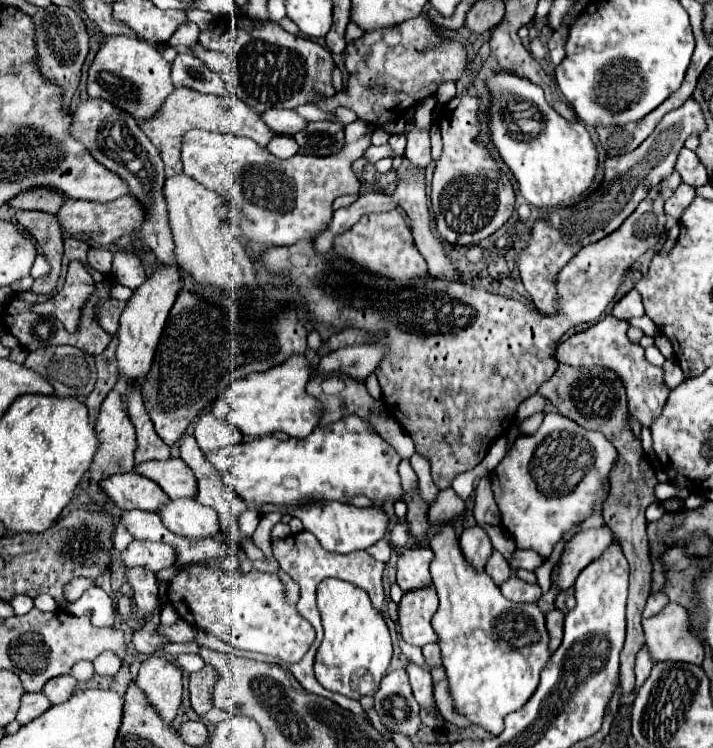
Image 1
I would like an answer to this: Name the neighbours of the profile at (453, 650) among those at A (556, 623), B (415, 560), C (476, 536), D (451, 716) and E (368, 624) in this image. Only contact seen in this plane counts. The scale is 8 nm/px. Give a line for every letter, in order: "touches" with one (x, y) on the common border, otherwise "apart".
A: touches (548, 634)
B: touches (430, 563)
C: touches (467, 559)
D: touches (454, 703)
E: apart

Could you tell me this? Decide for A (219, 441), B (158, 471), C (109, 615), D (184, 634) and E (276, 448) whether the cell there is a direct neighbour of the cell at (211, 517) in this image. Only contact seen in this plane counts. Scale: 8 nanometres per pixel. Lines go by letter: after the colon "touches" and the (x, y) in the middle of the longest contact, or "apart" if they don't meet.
A: apart
B: touches (183, 497)
C: apart
D: apart
E: apart

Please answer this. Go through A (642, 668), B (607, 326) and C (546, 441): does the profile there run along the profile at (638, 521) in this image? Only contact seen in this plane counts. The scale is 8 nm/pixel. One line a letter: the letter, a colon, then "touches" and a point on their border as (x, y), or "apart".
A: touches (634, 665)
B: touches (617, 377)
C: touches (606, 438)

